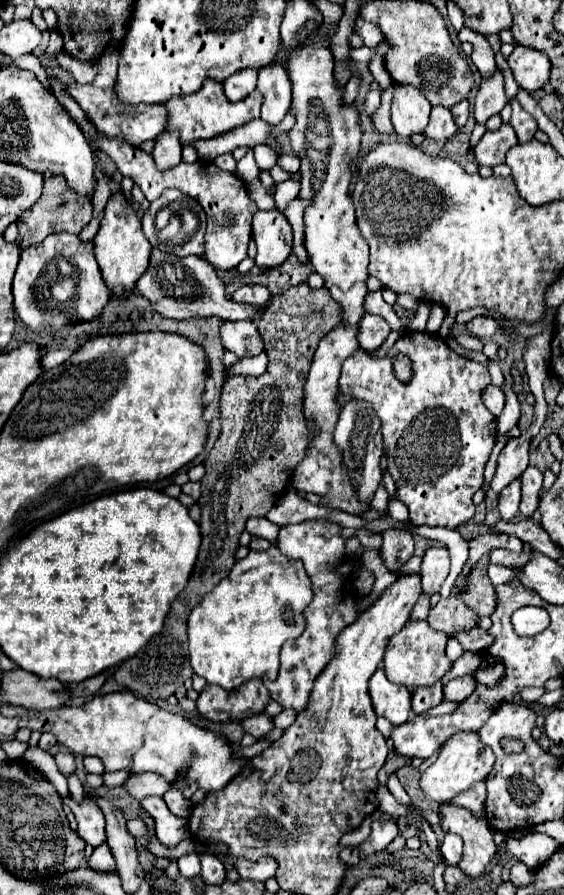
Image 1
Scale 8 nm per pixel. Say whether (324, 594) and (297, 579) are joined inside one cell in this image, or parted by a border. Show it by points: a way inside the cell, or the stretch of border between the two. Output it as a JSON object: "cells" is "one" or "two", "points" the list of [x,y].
{"cells":"two","points":[[294,640],[305,630],[304,611],[309,607],[314,596],[312,582],[303,566],[303,562],[288,557],[276,545]]}

